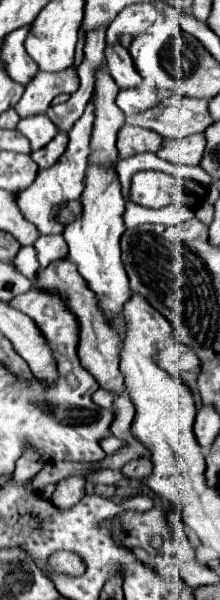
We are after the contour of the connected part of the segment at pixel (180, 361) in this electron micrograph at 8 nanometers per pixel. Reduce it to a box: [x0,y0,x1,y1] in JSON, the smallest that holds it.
[157,343,201,377]

